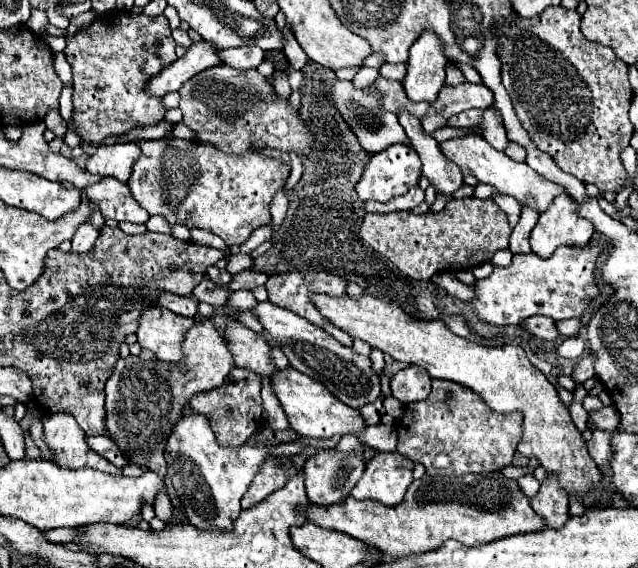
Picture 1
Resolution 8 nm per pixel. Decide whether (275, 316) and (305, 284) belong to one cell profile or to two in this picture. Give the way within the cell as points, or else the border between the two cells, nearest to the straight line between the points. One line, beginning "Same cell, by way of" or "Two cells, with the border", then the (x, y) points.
Two cells, with the border (269, 300), (273, 305), (288, 309), (300, 315), (314, 326), (320, 327), (325, 333), (337, 339), (339, 343), (352, 347)

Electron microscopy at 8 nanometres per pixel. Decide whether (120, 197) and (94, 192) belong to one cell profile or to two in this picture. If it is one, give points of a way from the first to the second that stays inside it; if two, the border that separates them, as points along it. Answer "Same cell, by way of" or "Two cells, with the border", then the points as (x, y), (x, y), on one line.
Same cell, by way of (107, 193)

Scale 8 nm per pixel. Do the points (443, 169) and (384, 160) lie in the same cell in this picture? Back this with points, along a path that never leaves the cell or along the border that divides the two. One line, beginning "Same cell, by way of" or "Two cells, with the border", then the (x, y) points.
Two cells, with the border (412, 146), (413, 149), (417, 152), (417, 155), (419, 155), (419, 157), (421, 158), (421, 163), (423, 164), (423, 175)

